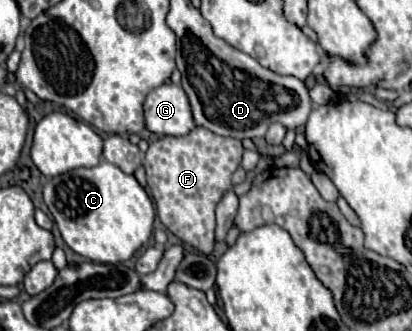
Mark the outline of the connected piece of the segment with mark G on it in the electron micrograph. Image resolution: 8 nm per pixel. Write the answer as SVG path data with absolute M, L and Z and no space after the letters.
M173 83L153 89L143 103L143 111L145 125L155 135L187 135L195 127L185 91Z

